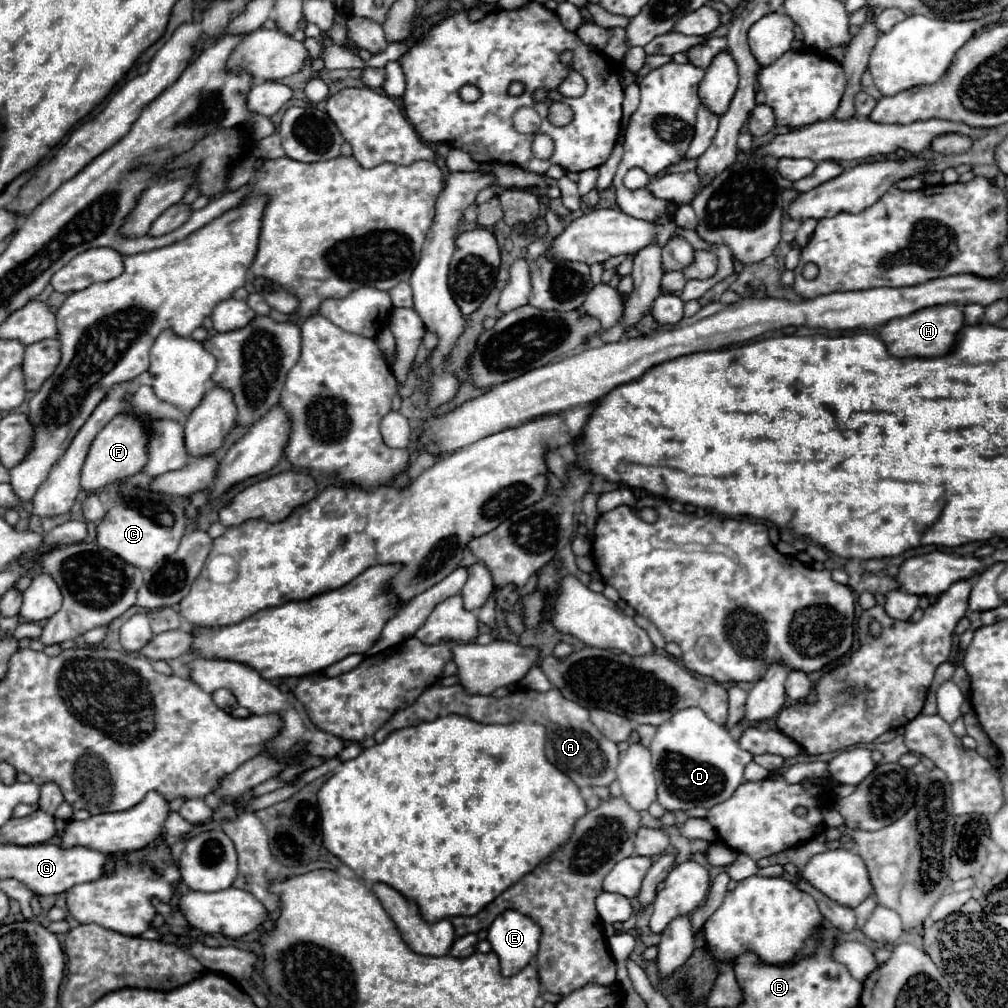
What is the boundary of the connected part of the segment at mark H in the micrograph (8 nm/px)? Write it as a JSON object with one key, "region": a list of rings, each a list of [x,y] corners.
{"region":[[[935,305],[919,309],[907,317],[891,319],[879,331],[879,339],[885,343],[887,351],[897,357],[909,355],[941,355],[941,351],[949,351],[953,347],[955,333],[963,327],[963,313],[957,305]]]}

